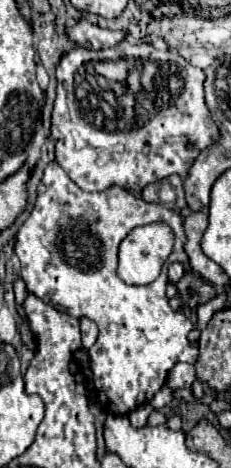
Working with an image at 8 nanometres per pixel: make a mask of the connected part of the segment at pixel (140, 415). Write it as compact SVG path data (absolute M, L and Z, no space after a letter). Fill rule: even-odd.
M145 403L145 405L137 407L135 411L131 411L127 417L129 417L129 421L131 421L133 427L143 427L147 423L147 417L151 415L151 411L153 411L153 407L149 403Z

